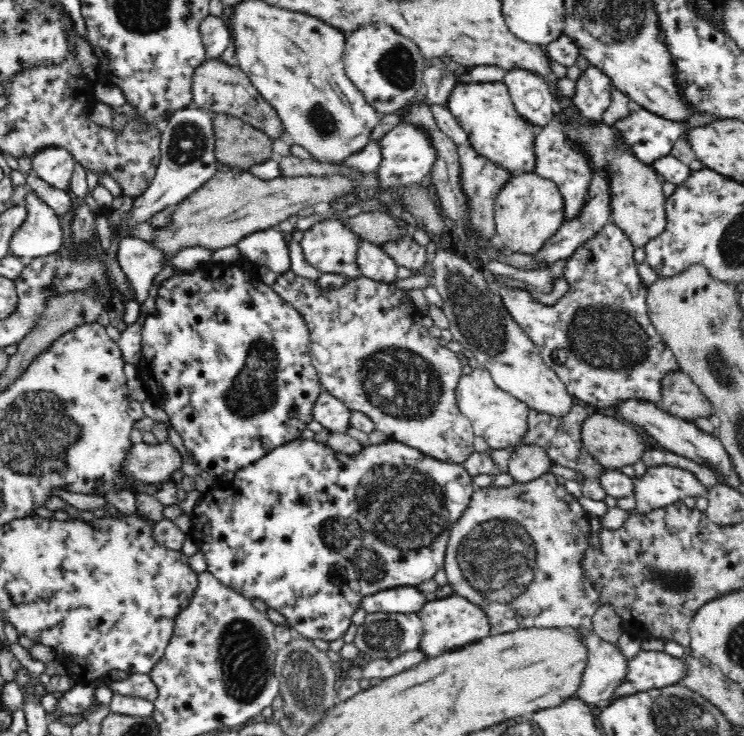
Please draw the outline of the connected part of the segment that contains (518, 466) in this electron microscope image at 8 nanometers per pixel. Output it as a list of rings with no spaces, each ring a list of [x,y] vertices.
[[[522,445],[516,447],[508,463],[508,480],[530,482],[548,473],[553,465],[542,446]]]

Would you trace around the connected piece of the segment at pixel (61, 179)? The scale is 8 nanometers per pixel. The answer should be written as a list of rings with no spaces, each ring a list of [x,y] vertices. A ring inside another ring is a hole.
[[[46,147],[31,156],[36,175],[48,185],[69,193],[70,177],[74,174],[74,157],[64,148]]]

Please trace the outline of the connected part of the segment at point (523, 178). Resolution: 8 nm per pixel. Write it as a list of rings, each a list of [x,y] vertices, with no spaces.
[[[533,172],[512,176],[495,201],[496,240],[512,253],[536,255],[566,220],[558,186]]]

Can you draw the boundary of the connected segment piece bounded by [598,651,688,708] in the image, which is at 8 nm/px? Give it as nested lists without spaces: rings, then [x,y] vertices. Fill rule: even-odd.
[[[638,652],[636,656],[628,659],[628,674],[626,680],[614,690],[614,696],[606,702],[598,703],[600,708],[606,708],[614,700],[680,684],[686,676],[688,665],[683,658],[669,656],[663,652]]]

